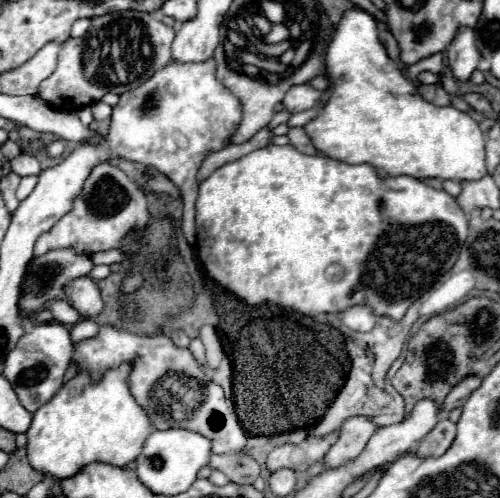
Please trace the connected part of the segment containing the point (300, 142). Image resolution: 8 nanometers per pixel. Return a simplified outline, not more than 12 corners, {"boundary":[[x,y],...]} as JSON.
{"boundary":[[290,128],[290,146],[302,154],[316,154],[302,128]]}

